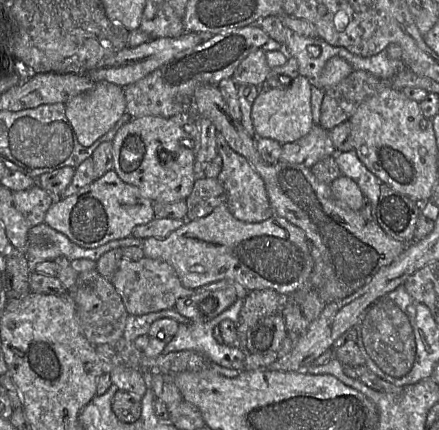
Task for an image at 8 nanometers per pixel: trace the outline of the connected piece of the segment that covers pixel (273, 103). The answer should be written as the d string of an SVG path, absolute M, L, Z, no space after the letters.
M298 75L287 87L271 89L264 85L253 102L251 118L257 138L271 138L281 144L294 142L307 135L313 122L311 108L311 84Z

